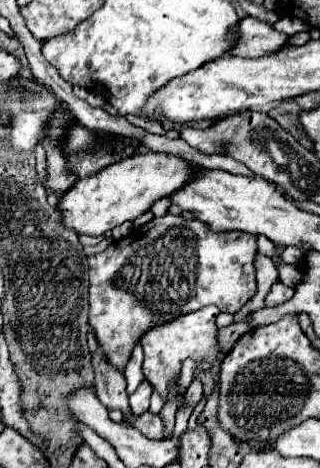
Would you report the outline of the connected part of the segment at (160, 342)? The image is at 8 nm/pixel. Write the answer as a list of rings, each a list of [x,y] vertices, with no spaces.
[[[205,306],[201,310],[195,310],[191,314],[183,314],[167,324],[159,324],[151,330],[147,330],[147,334],[143,334],[143,338],[139,340],[143,350],[145,350],[145,360],[143,360],[143,374],[145,380],[149,380],[161,394],[161,398],[167,400],[167,388],[171,386],[171,382],[175,382],[179,378],[179,370],[181,370],[181,362],[185,358],[193,358],[197,362],[197,370],[195,376],[201,378],[203,382],[203,396],[205,400],[209,398],[211,390],[213,390],[213,376],[211,370],[203,370],[201,362],[207,358],[209,364],[215,362],[215,358],[219,356],[219,346],[217,346],[217,326],[215,326],[215,316],[219,314],[219,308],[215,306]]]

